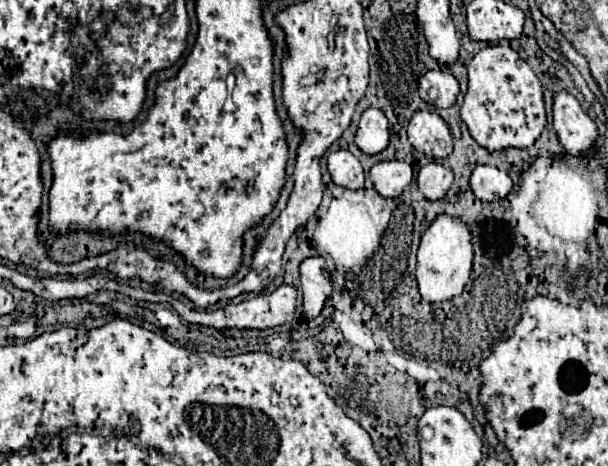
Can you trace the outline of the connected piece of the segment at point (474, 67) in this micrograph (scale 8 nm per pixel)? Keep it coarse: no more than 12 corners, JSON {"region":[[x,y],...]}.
{"region":[[509,46],[467,66],[461,120],[487,150],[529,148],[543,88]]}

